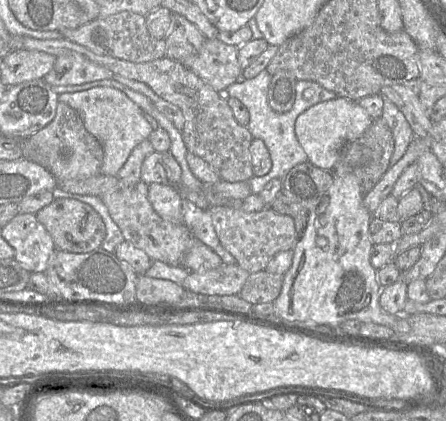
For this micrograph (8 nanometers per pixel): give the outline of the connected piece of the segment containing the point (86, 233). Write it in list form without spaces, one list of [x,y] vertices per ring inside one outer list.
[[[54,199],[35,214],[51,236],[56,249],[70,253],[88,253],[98,249],[106,234],[100,215],[88,204],[76,199]]]

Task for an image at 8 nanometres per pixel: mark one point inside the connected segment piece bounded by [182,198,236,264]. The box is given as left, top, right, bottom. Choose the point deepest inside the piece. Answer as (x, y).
(199, 222)

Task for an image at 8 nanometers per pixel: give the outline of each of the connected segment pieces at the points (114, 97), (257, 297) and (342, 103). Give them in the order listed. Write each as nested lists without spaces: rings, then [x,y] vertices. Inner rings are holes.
[[[94,87],[79,92],[62,93],[58,95],[58,100],[74,109],[86,130],[100,142],[104,151],[100,167],[102,175],[117,176],[134,147],[146,140],[153,130],[144,118],[143,111],[123,92],[114,88]]]
[[[261,270],[249,275],[239,297],[251,304],[273,303],[282,288],[283,276]]]
[[[337,97],[320,102],[300,114],[295,122],[295,135],[308,161],[323,170],[331,171],[339,161],[343,148],[360,139],[372,122],[373,119],[358,101]]]

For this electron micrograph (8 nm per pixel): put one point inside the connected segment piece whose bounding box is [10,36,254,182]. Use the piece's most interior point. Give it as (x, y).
(210, 131)

